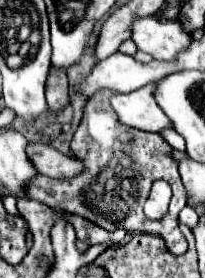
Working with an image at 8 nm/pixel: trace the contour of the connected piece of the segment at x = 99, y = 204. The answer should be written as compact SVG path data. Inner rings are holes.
M100 91L92 99L88 99L88 103L84 107L84 117L72 137L72 143L70 143L72 157L78 159L84 165L84 169L68 181L66 179L50 179L46 175L36 175L24 187L24 197L40 201L56 211L60 209L66 213L80 215L80 217L104 227L106 231L126 229L126 231L142 231L142 233L162 235L168 251L172 251L174 255L182 255L186 251L186 239L178 229L178 213L186 205L188 195L184 191L184 185L180 183L178 163L170 157L172 147L158 133L148 133L148 131L120 125L116 119L116 113L112 111L112 107L108 103L110 97L112 97L110 91ZM118 159L132 159L132 169L136 173L132 183L136 183L136 195L134 195L134 185L132 185L132 191L128 187L124 187L128 175L118 171L122 167L118 163ZM158 179L164 179L170 183L172 201L170 201L170 207L168 207L168 213L164 215L164 219L150 221L144 215L144 201L148 199L152 183ZM130 195L136 199L138 207L116 207L116 205L130 205L130 201L126 201L126 199L130 199Z

